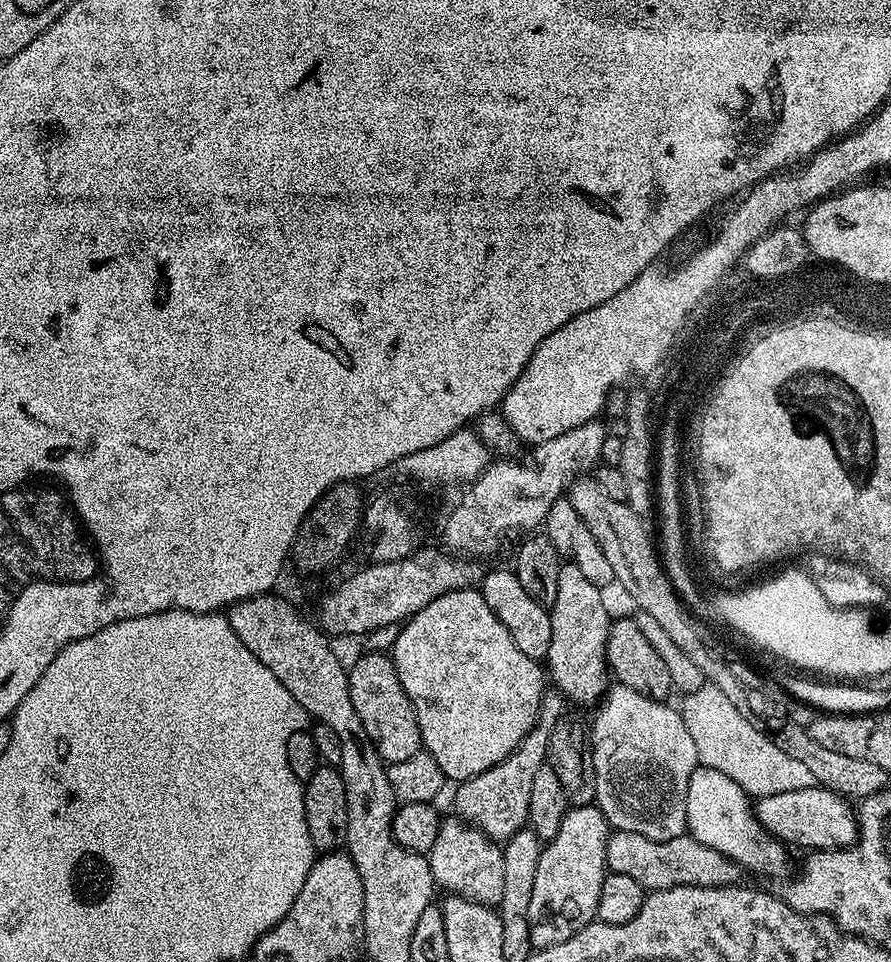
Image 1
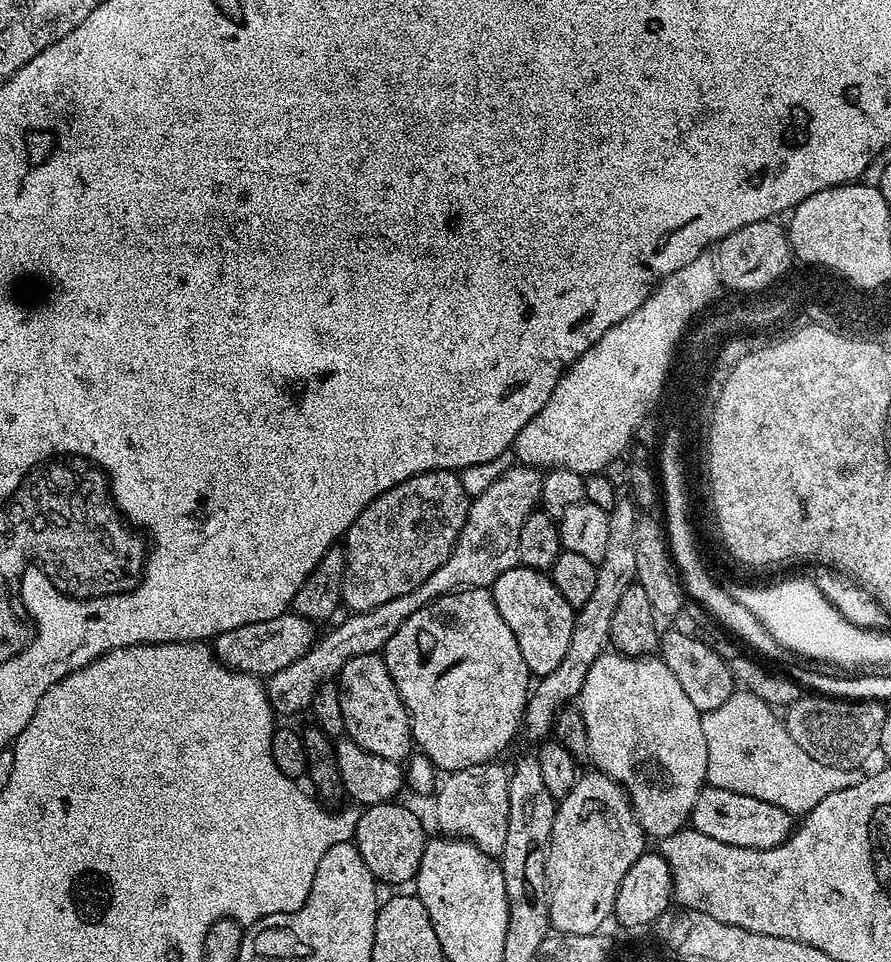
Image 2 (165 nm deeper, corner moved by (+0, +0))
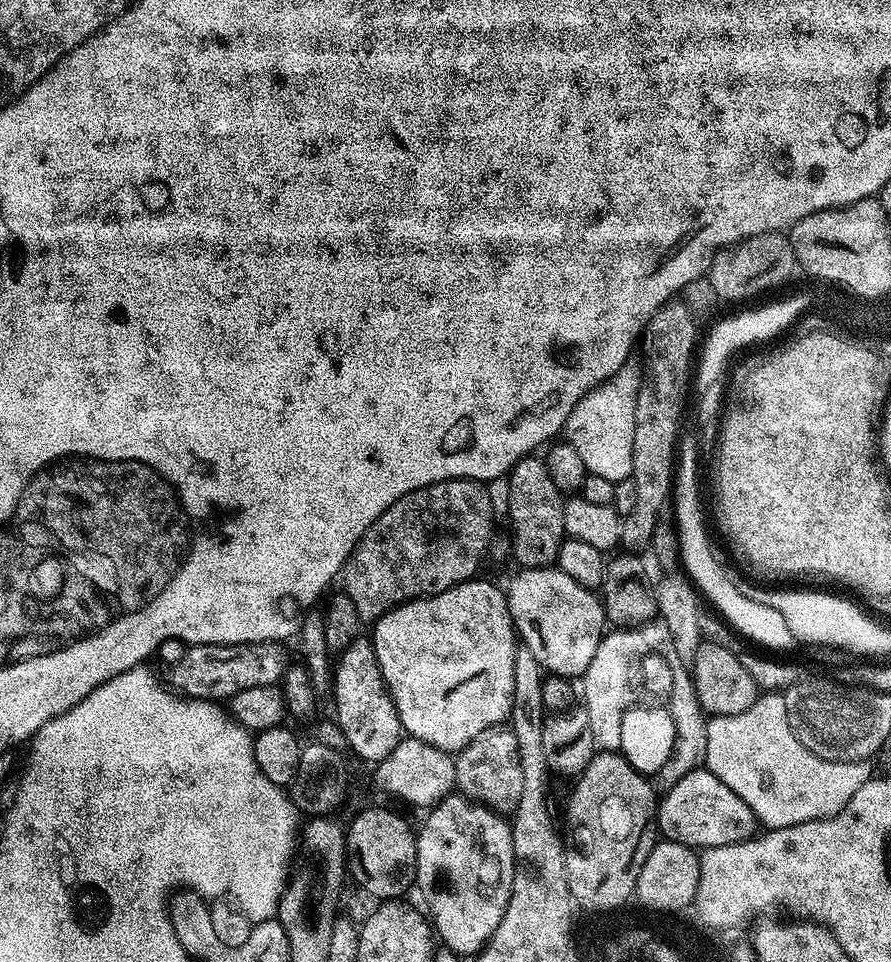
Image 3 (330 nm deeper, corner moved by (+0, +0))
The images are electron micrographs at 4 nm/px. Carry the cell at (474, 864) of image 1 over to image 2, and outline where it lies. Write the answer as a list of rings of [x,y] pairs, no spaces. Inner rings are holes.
[[[489,762],[487,764],[472,764],[458,772],[447,773],[438,784],[436,796],[436,824],[441,828],[443,835],[448,838],[459,838],[470,840],[476,847],[481,848],[484,853],[493,858],[504,855],[506,846],[506,830],[508,829],[510,776],[504,773],[500,762]]]

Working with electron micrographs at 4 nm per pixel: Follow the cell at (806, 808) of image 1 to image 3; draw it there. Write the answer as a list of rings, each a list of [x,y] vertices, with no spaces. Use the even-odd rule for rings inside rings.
[[[697,766],[680,774],[668,793],[661,795],[656,808],[656,824],[659,835],[666,840],[685,844],[688,848],[703,850],[740,844],[753,839],[758,821],[750,806],[708,771],[707,767]]]

